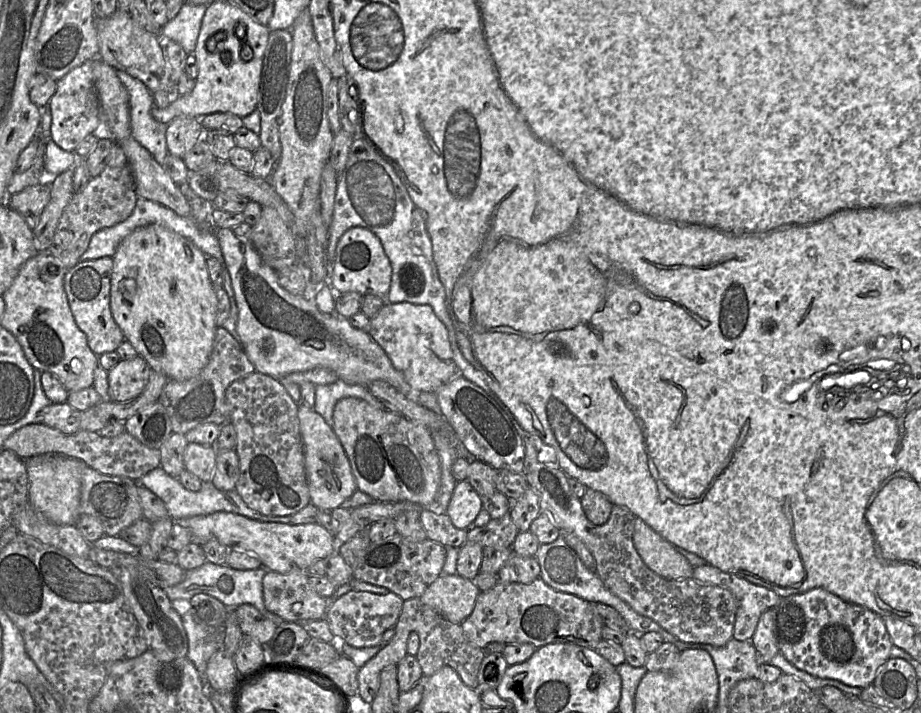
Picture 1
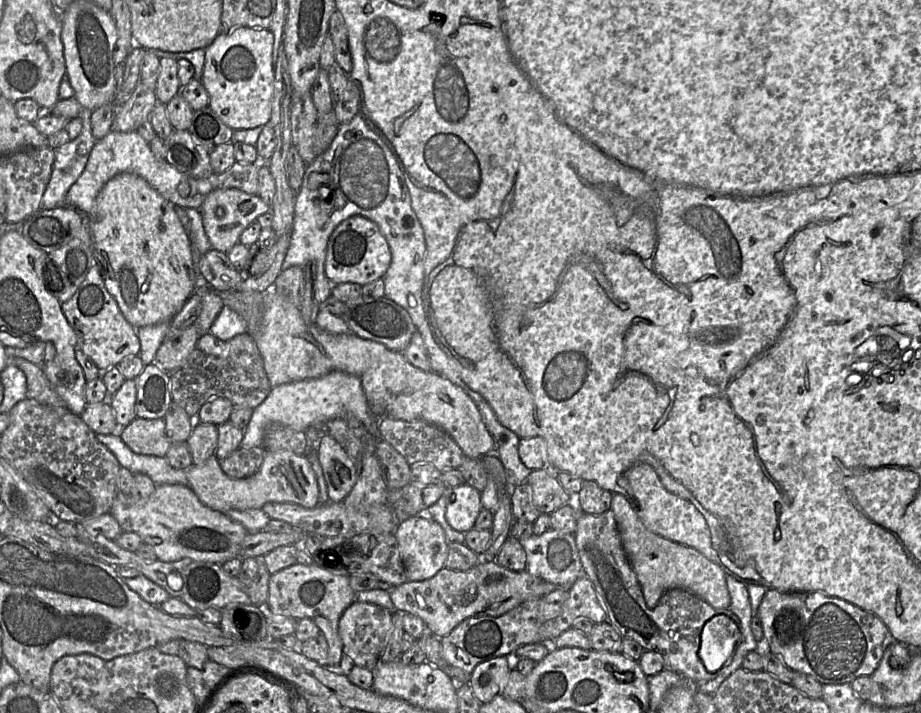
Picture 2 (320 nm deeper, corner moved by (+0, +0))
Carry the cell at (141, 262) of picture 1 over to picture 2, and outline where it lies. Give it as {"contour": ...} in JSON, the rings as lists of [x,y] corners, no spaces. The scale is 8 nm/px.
{"contour":[[[122,172],[102,187],[88,217],[94,257],[104,268],[105,287],[115,298],[125,319],[134,328],[170,322],[196,290],[196,272],[190,239],[175,212],[174,205],[141,176]]]}

